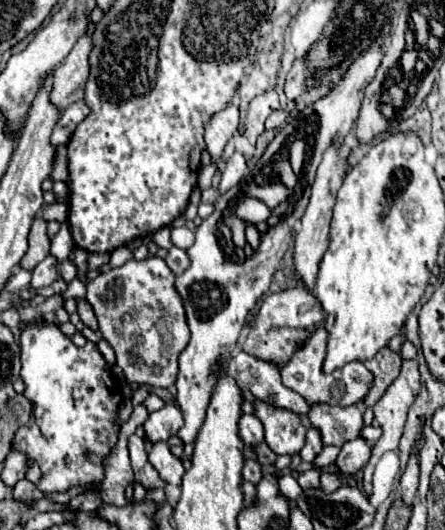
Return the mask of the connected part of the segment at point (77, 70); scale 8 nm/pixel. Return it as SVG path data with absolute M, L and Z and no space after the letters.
M89 33L81 35L71 53L55 69L55 81L51 91L51 101L65 109L67 105L81 101L85 95L85 85L89 77L89 55L93 49L93 37Z

